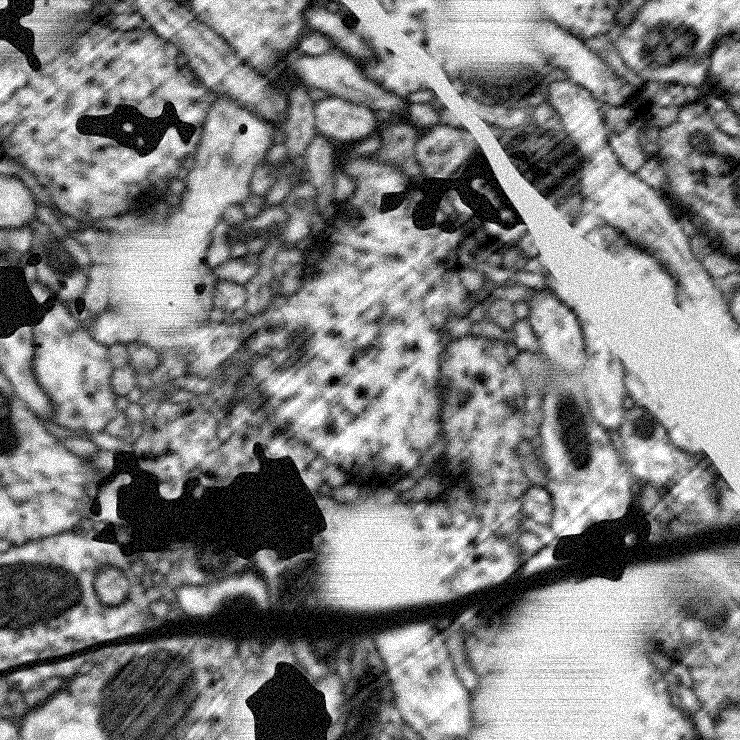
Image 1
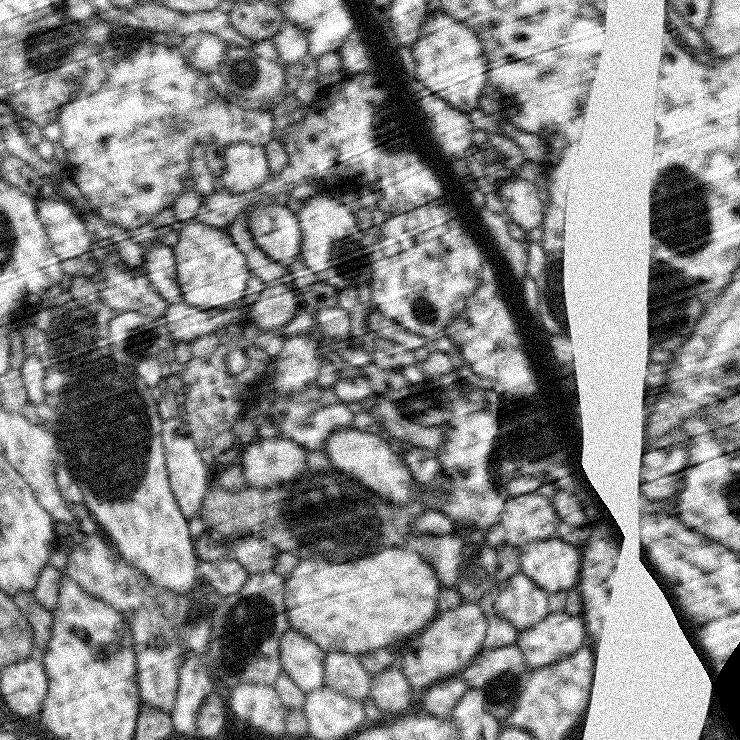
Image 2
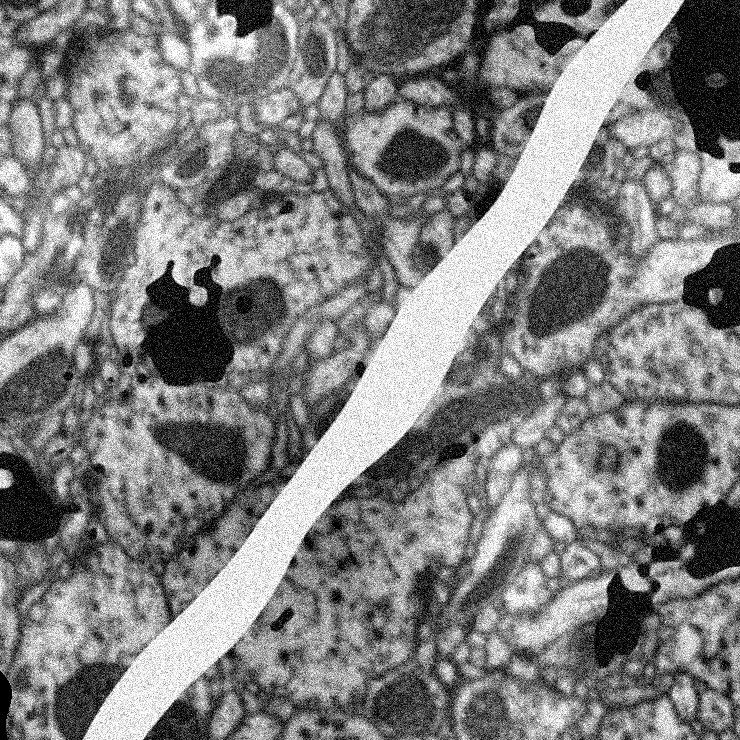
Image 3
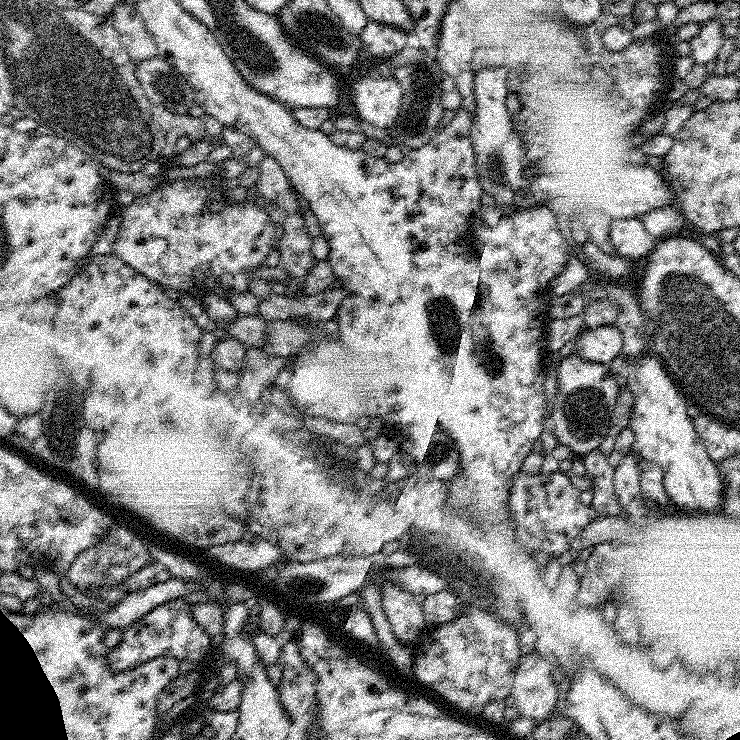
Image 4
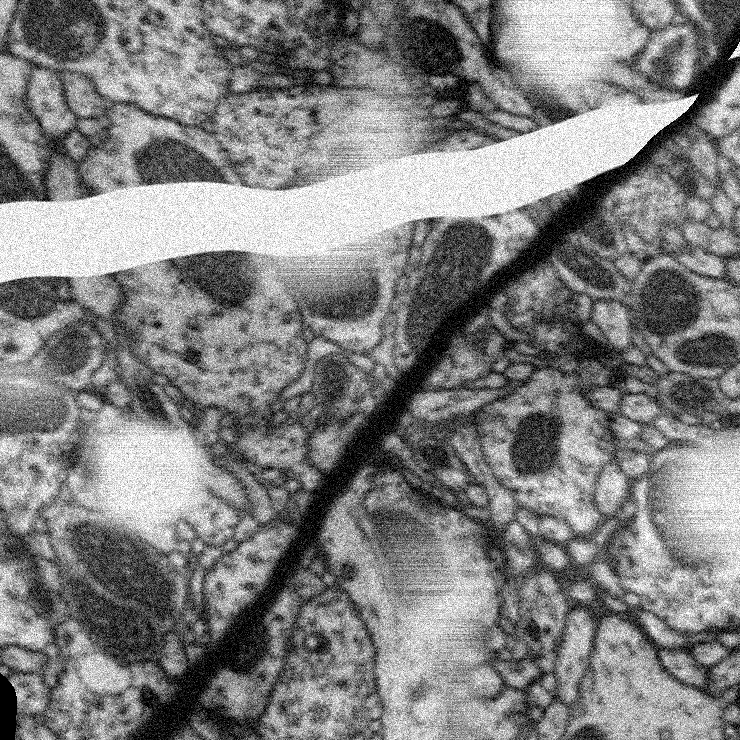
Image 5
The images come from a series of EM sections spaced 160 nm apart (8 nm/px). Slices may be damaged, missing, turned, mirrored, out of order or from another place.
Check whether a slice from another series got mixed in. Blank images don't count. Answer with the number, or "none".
2

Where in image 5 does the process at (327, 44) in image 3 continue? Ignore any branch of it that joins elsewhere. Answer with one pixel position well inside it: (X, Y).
(677, 393)

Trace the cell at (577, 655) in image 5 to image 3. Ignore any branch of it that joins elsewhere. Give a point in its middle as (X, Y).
(639, 128)

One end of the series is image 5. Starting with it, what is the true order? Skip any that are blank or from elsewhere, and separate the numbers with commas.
5, 3, 4, 1

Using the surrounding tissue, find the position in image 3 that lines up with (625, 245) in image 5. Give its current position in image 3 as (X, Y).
(170, 110)

